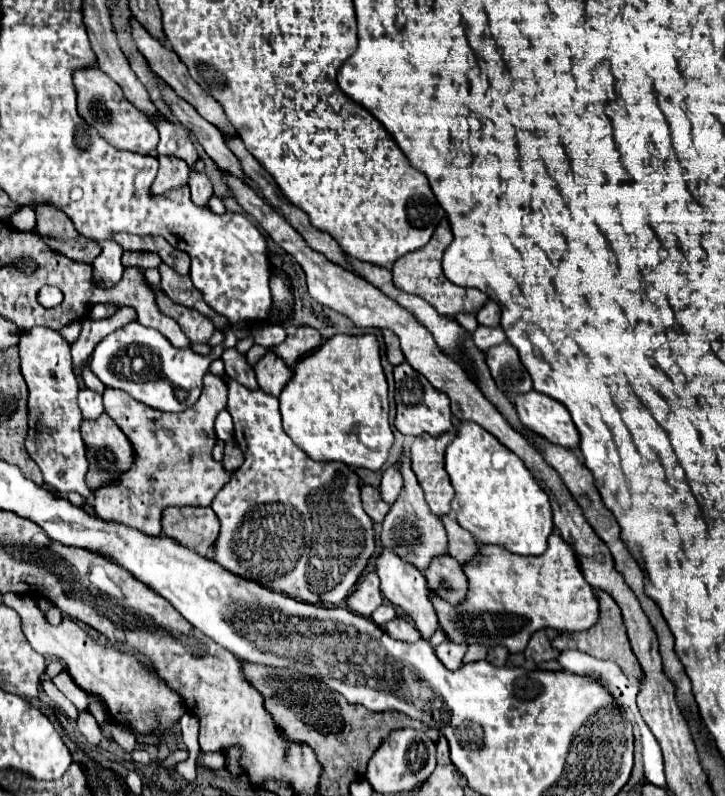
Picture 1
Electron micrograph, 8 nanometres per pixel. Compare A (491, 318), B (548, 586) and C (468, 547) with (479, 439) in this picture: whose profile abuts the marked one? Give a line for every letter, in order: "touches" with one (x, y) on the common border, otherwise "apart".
A: apart
B: touches (519, 553)
C: touches (467, 531)

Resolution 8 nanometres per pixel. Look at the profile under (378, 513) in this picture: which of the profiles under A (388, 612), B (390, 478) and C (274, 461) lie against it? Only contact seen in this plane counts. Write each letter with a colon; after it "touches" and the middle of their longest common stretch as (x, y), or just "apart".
A: apart
B: touches (381, 497)
C: touches (362, 506)

